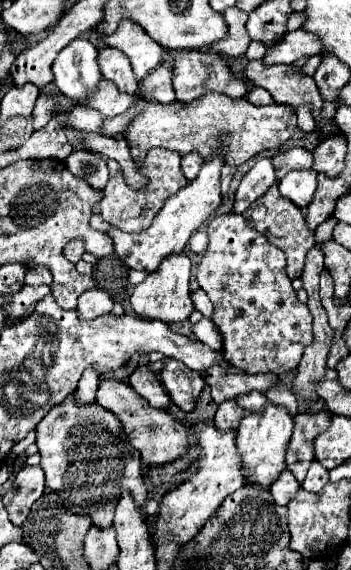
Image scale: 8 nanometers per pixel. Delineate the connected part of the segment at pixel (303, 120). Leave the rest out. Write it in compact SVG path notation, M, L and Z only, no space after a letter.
M309 106L297 108L297 128L303 130L303 132L313 132L315 130L315 122L313 122Z

